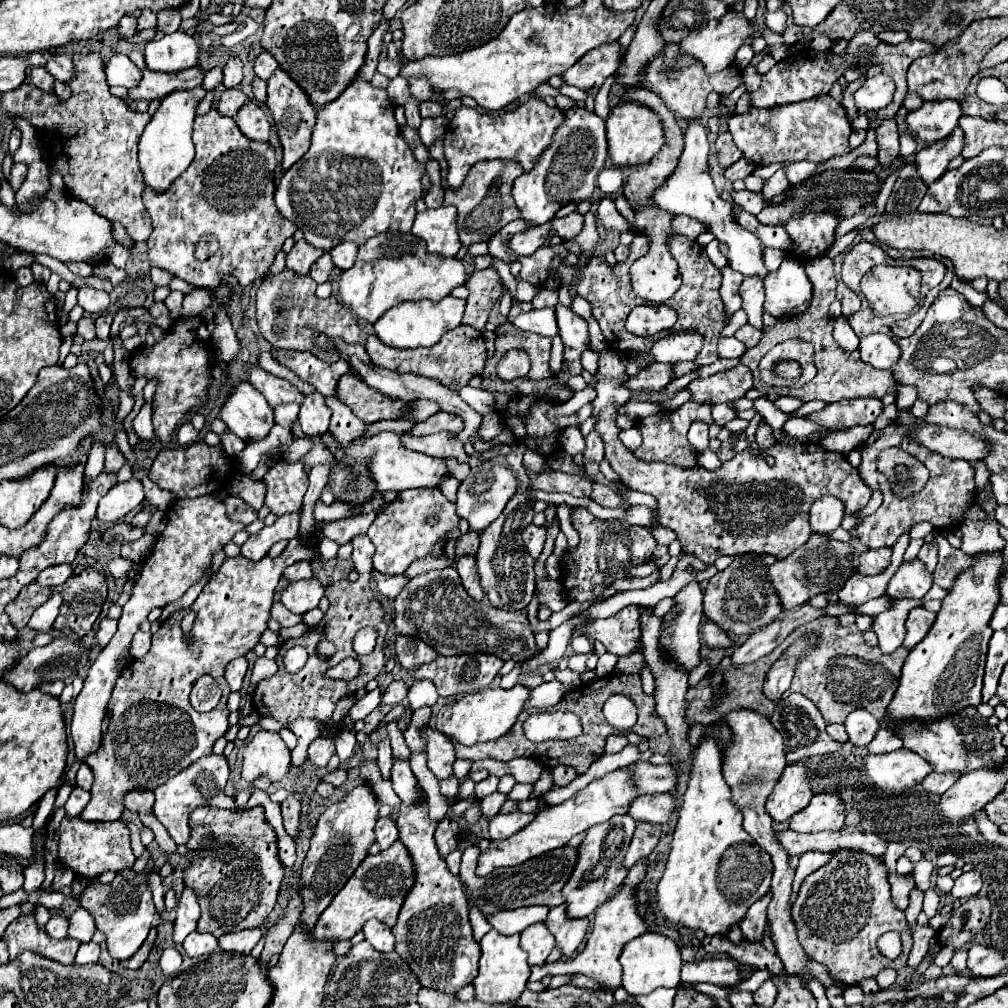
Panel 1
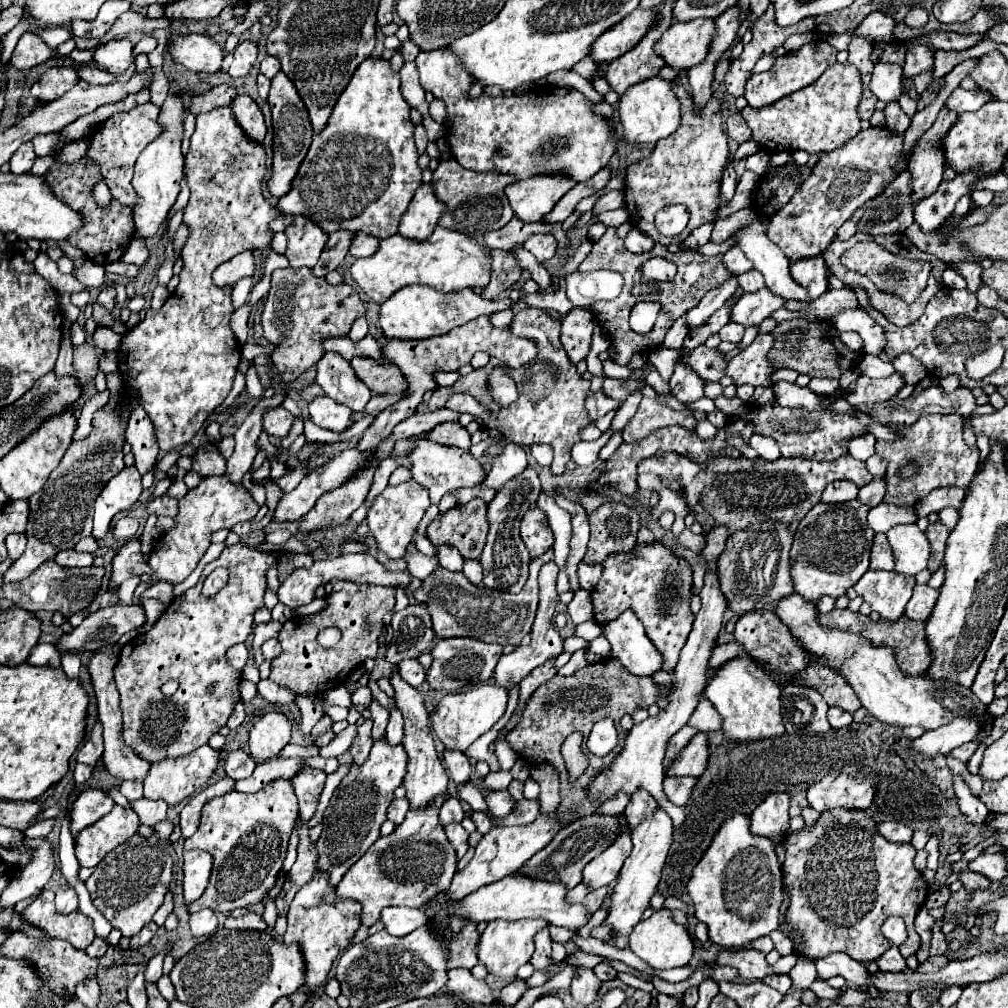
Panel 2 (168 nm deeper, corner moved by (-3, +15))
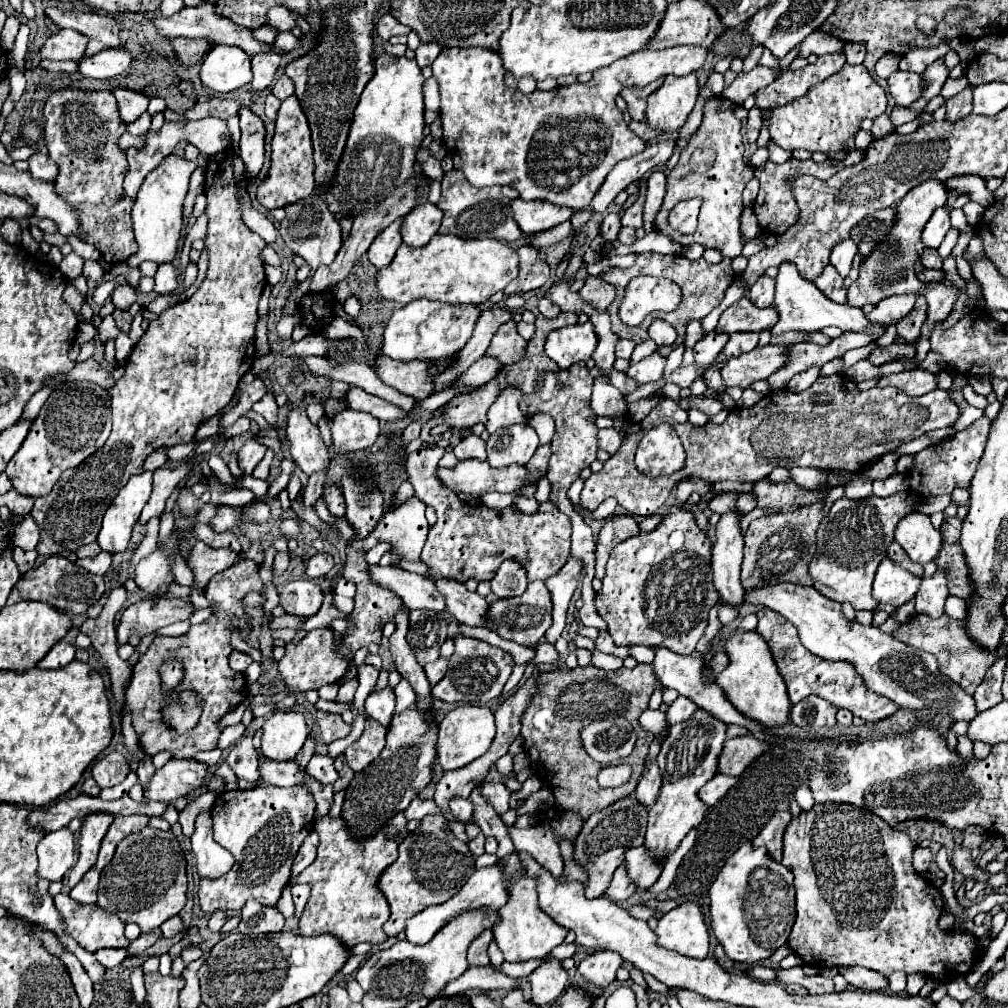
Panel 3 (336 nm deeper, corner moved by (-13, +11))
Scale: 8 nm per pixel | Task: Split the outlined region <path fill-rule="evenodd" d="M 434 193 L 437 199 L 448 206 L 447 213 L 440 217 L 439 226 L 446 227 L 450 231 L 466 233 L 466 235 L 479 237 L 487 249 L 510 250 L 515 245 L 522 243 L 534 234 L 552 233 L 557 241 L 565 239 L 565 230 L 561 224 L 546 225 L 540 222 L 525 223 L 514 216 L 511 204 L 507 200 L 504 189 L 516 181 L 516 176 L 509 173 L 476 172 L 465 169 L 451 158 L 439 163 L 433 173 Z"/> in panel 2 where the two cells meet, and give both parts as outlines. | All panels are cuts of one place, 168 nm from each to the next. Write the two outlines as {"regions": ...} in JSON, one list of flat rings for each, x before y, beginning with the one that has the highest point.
{"regions":[[[451,158,439,163,433,173,434,193,437,199,448,206,447,213,440,217,439,226,446,227,450,231,466,233,466,235,481,238,484,233,501,229,508,225,514,213,511,204,507,200,504,189,516,181,516,176,509,173,476,172,465,169]],[[513,216,508,225,501,229,484,233,480,239,487,249,510,250,515,248,515,245,522,245,529,236,534,236,534,234,552,233,552,236,557,237,557,241,563,241,565,232,561,224,525,223]]]}

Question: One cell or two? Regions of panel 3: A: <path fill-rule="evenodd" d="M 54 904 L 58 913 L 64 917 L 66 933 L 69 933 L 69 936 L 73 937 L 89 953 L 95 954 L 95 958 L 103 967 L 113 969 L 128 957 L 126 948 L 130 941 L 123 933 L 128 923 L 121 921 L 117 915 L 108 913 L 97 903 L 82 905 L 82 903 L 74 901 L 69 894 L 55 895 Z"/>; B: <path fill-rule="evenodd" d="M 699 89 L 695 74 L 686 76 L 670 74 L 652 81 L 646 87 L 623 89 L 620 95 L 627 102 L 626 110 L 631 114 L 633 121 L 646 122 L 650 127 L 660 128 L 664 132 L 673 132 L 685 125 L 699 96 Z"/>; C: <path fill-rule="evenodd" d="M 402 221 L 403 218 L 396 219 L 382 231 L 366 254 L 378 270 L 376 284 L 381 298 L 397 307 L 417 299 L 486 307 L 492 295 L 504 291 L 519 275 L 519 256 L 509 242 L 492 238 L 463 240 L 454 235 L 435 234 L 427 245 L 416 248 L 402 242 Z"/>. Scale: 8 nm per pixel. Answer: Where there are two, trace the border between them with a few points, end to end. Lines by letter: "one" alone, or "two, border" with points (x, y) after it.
A: two, border (125, 948), (106, 947), (100, 948), (93, 953)
B: two, border (664, 77), (660, 85), (646, 99), (646, 121)
C: two, border (401, 241), (391, 262), (378, 270)

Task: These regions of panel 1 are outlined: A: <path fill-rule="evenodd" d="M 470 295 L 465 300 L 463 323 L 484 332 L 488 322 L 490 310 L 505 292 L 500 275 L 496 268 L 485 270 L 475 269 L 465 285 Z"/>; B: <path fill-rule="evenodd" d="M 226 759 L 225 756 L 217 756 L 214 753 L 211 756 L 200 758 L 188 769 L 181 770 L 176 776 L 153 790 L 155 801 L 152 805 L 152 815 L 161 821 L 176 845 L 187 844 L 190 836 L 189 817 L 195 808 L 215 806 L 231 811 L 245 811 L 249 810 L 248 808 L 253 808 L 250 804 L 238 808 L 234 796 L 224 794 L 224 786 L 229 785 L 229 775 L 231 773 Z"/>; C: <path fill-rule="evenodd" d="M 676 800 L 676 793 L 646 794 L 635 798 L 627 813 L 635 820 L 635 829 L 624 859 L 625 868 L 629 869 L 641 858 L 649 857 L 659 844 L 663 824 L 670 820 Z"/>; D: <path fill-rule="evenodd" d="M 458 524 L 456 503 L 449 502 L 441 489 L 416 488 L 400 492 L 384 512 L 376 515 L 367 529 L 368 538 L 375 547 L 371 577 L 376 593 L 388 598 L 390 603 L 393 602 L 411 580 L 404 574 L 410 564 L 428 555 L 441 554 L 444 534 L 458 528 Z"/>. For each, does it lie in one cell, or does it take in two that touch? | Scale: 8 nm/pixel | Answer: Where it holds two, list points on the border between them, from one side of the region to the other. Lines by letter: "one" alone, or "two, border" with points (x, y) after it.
A: one
B: one
C: two, border (635, 821), (649, 821), (662, 825)
D: two, border (373, 570), (375, 569), (387, 575), (403, 574)

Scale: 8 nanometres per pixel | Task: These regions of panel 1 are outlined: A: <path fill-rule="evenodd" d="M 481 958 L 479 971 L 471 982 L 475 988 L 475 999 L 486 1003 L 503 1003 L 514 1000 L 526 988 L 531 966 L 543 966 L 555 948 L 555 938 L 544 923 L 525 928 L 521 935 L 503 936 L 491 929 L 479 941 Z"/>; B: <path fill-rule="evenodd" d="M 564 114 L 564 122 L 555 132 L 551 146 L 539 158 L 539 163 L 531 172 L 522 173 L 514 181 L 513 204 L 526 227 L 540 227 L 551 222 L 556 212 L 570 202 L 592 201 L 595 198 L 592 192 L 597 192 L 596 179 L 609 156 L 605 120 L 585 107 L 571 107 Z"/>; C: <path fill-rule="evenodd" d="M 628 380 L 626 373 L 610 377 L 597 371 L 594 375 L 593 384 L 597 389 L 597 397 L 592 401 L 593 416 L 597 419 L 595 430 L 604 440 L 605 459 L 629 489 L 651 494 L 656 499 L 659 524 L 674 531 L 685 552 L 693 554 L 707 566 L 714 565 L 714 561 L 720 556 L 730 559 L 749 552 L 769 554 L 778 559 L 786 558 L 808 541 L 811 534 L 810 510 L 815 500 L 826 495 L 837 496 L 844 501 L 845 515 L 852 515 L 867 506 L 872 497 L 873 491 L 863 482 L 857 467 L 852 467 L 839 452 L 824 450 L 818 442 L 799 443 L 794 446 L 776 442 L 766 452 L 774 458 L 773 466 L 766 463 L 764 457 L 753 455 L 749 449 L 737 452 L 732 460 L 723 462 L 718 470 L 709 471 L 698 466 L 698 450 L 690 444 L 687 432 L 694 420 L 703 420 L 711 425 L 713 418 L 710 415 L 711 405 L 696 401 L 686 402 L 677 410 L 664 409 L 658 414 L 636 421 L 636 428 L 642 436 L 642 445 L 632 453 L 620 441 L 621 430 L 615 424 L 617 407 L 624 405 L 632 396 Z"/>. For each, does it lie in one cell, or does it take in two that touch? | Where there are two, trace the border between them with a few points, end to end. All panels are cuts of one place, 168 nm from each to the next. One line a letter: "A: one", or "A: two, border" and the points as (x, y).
A: two, border (521, 935), (519, 943), (527, 954), (526, 960), (530, 967)
B: one
C: two, border (633, 452), (643, 461), (660, 460), (683, 467), (696, 465)

